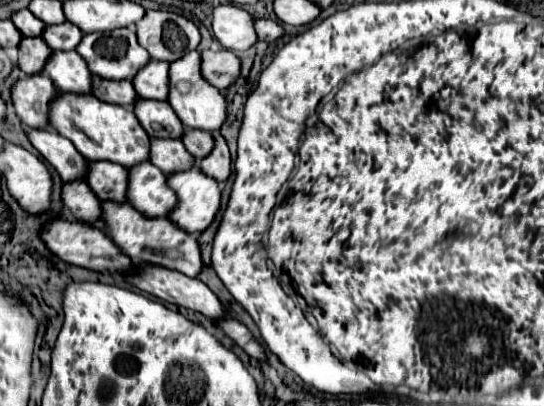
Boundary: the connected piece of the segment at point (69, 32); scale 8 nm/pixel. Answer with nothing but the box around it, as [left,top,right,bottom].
[41,21,83,51]

